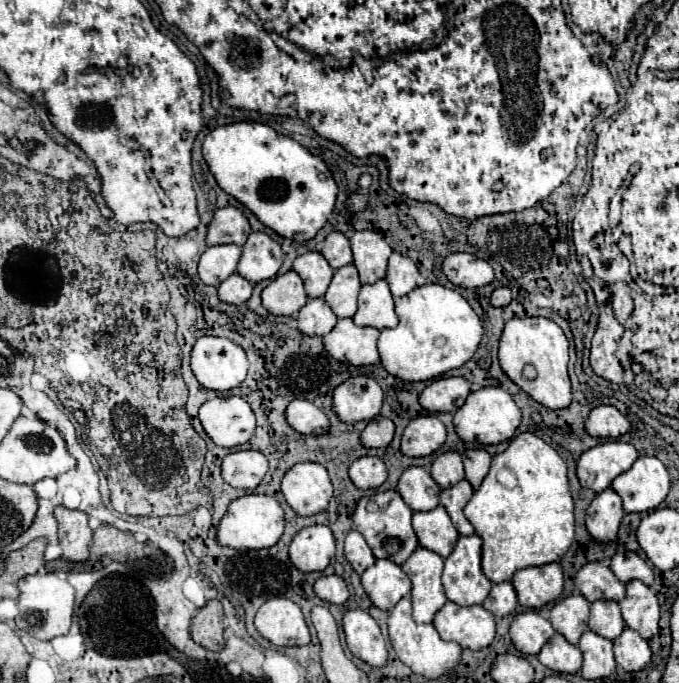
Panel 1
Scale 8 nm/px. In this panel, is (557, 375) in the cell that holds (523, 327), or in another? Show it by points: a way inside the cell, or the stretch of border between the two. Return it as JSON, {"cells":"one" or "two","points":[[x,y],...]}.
{"cells":"one","points":[[555,363]]}

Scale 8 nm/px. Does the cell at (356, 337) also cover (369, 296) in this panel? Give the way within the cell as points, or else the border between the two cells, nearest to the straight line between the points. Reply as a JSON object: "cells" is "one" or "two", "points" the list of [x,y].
{"cells":"two","points":[[352,317],[354,323],[357,326],[373,327],[377,328],[377,330],[380,331]]}

